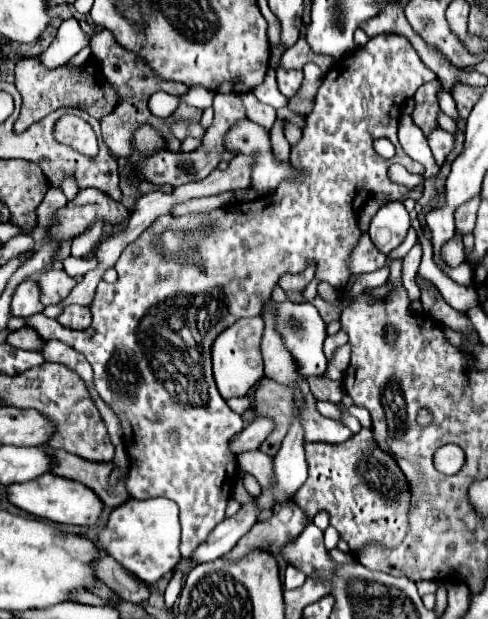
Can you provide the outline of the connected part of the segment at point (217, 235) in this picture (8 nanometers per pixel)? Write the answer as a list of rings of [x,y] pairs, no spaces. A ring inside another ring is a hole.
[[[382,34],[382,36],[374,36],[368,40],[366,46],[362,48],[356,48],[356,52],[350,52],[348,56],[340,58],[334,62],[334,68],[328,70],[328,74],[324,76],[324,82],[316,94],[316,106],[312,110],[312,114],[306,118],[306,128],[302,132],[302,140],[292,148],[292,154],[290,154],[290,164],[294,164],[294,168],[298,168],[298,172],[302,174],[300,180],[286,180],[282,182],[282,186],[278,186],[274,190],[274,194],[266,196],[266,198],[258,198],[254,202],[236,202],[232,206],[224,206],[224,208],[216,208],[216,210],[210,210],[210,212],[192,212],[192,214],[184,214],[184,216],[160,216],[158,220],[154,220],[154,224],[150,228],[146,228],[138,240],[134,240],[132,244],[126,246],[126,250],[122,252],[120,260],[116,262],[116,272],[118,272],[118,280],[116,284],[106,284],[104,280],[98,284],[96,293],[92,304],[92,324],[86,328],[86,330],[72,330],[64,326],[60,326],[56,319],[51,319],[44,316],[41,313],[32,315],[27,318],[27,325],[33,328],[39,336],[44,340],[56,339],[60,342],[66,342],[70,344],[76,352],[82,352],[86,356],[86,360],[92,364],[94,368],[94,384],[98,388],[98,394],[102,396],[102,400],[116,412],[116,416],[120,418],[120,424],[122,424],[122,430],[124,430],[124,436],[128,442],[126,444],[126,452],[132,456],[130,458],[130,472],[128,472],[128,480],[126,480],[126,488],[130,492],[132,498],[136,500],[146,500],[146,498],[158,498],[158,496],[164,496],[164,498],[170,498],[178,504],[180,508],[180,528],[182,528],[182,536],[180,536],[180,554],[182,556],[190,556],[200,542],[206,540],[206,536],[214,530],[214,524],[218,524],[222,518],[224,518],[224,510],[226,510],[226,502],[230,498],[230,492],[232,492],[232,484],[234,484],[234,478],[236,478],[236,454],[228,448],[232,436],[236,436],[238,432],[242,432],[242,418],[232,412],[228,408],[228,404],[224,402],[224,398],[220,396],[218,388],[216,388],[216,382],[214,382],[214,376],[212,376],[212,360],[210,360],[210,348],[214,344],[214,340],[218,338],[220,332],[224,332],[230,324],[234,324],[236,320],[240,318],[248,318],[248,316],[260,316],[262,314],[262,308],[266,304],[266,300],[270,300],[272,296],[272,290],[274,286],[278,284],[278,280],[284,276],[284,274],[298,274],[298,272],[304,272],[304,268],[308,264],[314,264],[316,266],[316,278],[320,282],[328,282],[332,284],[334,288],[344,288],[348,278],[350,278],[350,268],[346,268],[346,256],[350,254],[350,248],[354,248],[354,244],[358,242],[358,236],[362,234],[360,228],[358,228],[358,210],[360,210],[364,204],[364,200],[378,199],[385,201],[398,200],[400,196],[406,194],[406,186],[400,186],[400,184],[394,184],[390,178],[388,178],[388,168],[392,164],[402,164],[408,172],[412,174],[424,174],[424,166],[414,162],[404,150],[402,146],[398,144],[398,136],[396,136],[396,130],[398,130],[398,108],[402,102],[406,102],[408,98],[414,96],[414,92],[434,80],[436,74],[432,70],[428,70],[424,66],[424,62],[420,60],[420,56],[416,54],[416,50],[412,48],[412,44],[398,36],[398,34]],[[376,138],[388,138],[394,146],[396,146],[396,156],[390,158],[390,160],[384,160],[380,154],[376,154],[374,150],[374,140]],[[166,230],[172,230],[174,234],[184,234],[184,242],[188,246],[190,252],[196,252],[200,258],[202,258],[202,266],[198,266],[196,262],[194,264],[180,264],[178,260],[166,260],[166,256],[158,256],[158,252],[154,252],[154,244],[158,244],[158,236]],[[172,430],[176,432],[176,436],[172,438]]]

